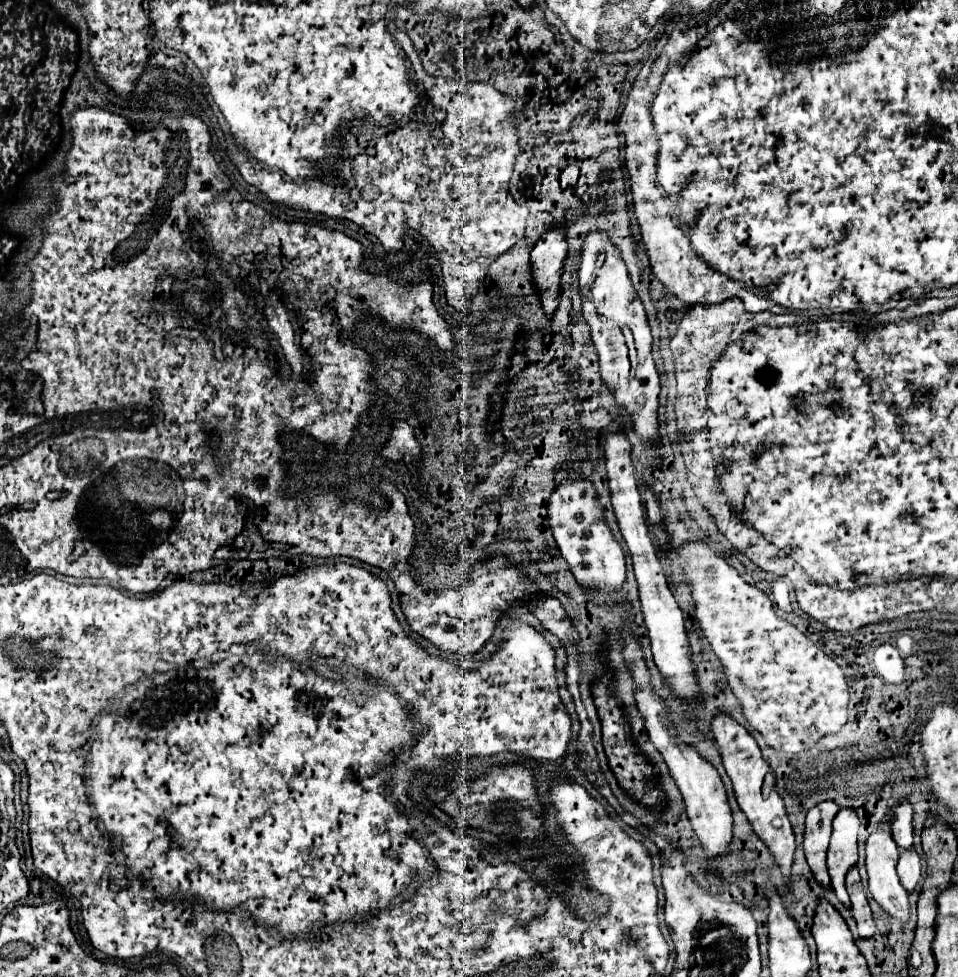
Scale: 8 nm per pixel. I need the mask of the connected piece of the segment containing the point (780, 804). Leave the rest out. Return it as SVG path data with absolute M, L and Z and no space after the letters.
M716 712L712 718L712 736L718 744L718 752L722 756L726 774L730 776L736 792L738 806L748 816L754 832L766 842L770 852L776 858L776 864L782 868L782 874L790 878L790 866L794 856L794 832L784 808L784 800L776 790L776 776L768 762L762 758L762 752L756 744L756 740L750 736L750 732L740 726L732 716L726 716L724 712Z

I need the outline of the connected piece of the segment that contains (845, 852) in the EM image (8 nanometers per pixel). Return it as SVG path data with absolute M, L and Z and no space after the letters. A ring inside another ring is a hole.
M840 808L834 818L834 830L828 846L828 872L830 882L844 906L850 906L844 878L848 868L858 862L858 816L852 808Z

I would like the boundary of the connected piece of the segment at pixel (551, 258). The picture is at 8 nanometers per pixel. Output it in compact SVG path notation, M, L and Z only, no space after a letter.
M548 232L536 242L530 254L534 286L542 294L542 306L548 316L552 316L552 312L558 306L558 284L560 284L562 262L566 258L566 252L568 252L568 246L564 242L564 234Z

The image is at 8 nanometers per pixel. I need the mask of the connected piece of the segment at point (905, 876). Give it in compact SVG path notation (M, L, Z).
M902 850L900 858L898 858L896 870L898 870L898 876L900 876L902 886L904 886L908 892L912 892L912 890L918 886L918 882L920 882L920 872L922 872L920 868L922 868L922 864L920 864L918 852L916 852L916 850Z

